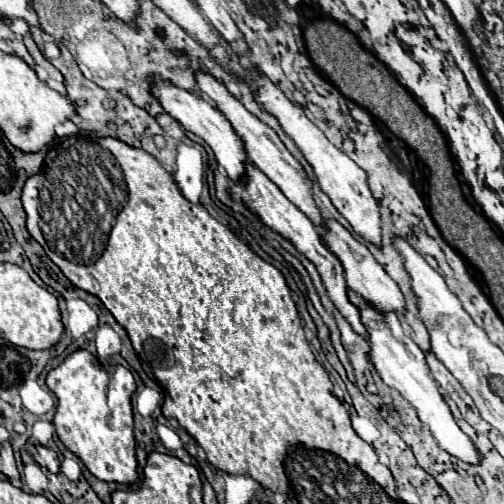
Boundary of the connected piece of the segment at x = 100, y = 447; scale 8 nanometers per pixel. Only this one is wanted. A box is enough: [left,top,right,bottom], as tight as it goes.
[47,349,139,485]

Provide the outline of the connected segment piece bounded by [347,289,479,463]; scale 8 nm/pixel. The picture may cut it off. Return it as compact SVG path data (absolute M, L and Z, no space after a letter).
M347 289L347 293L351 293L351 301L355 301L355 305L359 305L359 315L363 317L363 325L365 325L367 335L369 335L367 337L367 343L369 343L367 359L375 367L377 375L389 387L395 387L417 409L419 419L431 429L433 437L439 441L439 445L445 451L449 451L451 455L455 455L455 457L459 457L467 463L477 463L479 455L477 455L473 443L457 427L455 419L451 417L451 411L449 411L447 403L443 401L443 397L439 393L439 387L429 373L429 367L425 365L425 357L423 357L421 349L411 339L405 337L405 331L403 331L397 315L387 313L387 317L379 317L379 313L375 313L375 309L371 309L371 305L367 305L367 301L363 301L363 297L359 297L359 293L355 293L353 289Z

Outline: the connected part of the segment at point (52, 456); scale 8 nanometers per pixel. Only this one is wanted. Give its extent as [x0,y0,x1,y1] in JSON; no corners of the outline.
[33,445,60,473]

